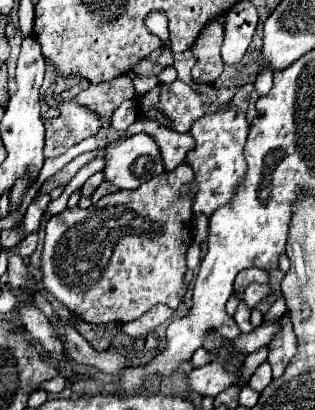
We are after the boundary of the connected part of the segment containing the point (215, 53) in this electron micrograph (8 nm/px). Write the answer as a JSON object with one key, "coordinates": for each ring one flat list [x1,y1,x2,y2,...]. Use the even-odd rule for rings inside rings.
{"coordinates":[[213,19,199,33,195,45,191,47,197,63,193,67,193,79,199,85,215,83,223,73,221,61,221,41,223,41,223,21]]}

